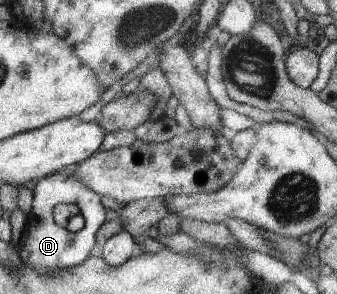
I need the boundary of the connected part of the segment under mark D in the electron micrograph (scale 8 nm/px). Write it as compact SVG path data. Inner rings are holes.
M68 170L58 171L36 183L32 212L28 217L28 234L21 252L21 259L38 272L52 274L58 269L75 267L88 256L90 248L97 242L97 231L104 223L106 210L100 204L100 195L83 187L78 175ZM61 203L74 203L83 216L83 226L76 232L66 230L54 222L54 208Z

